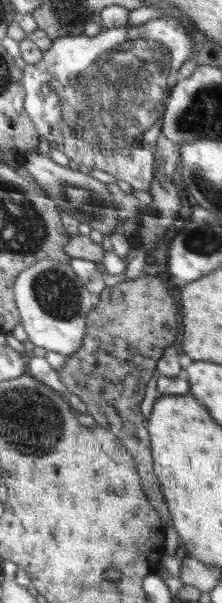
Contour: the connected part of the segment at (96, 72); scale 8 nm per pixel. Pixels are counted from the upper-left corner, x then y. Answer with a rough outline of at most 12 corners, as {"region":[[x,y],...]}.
{"region":[[183,22],[53,40],[24,109],[51,150],[148,191]]}

